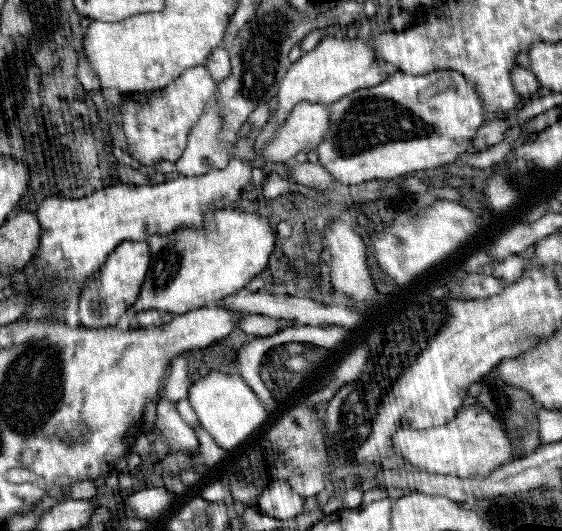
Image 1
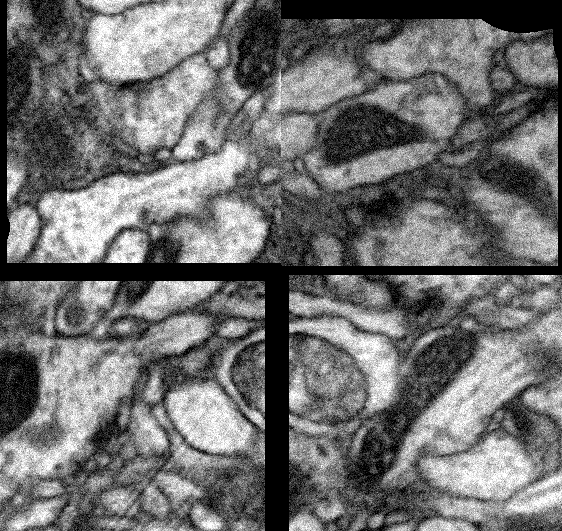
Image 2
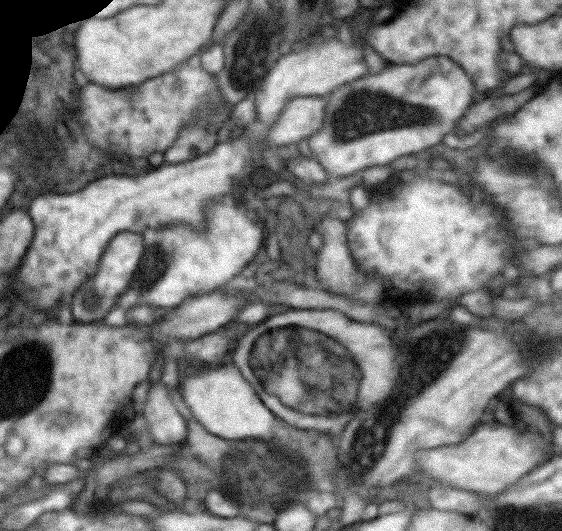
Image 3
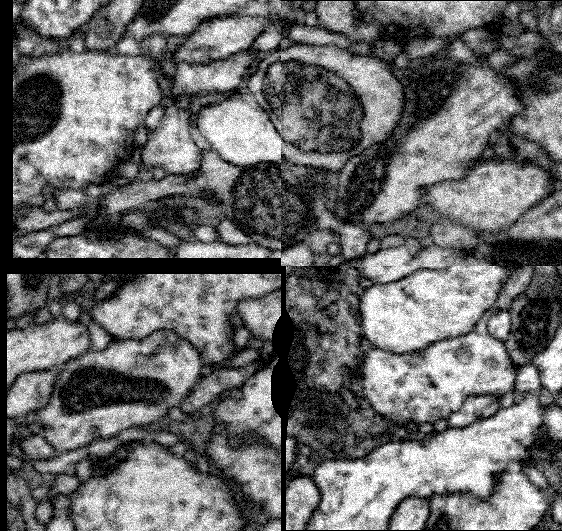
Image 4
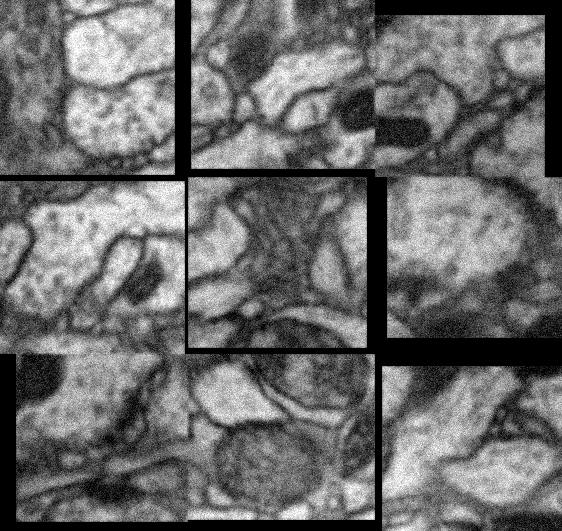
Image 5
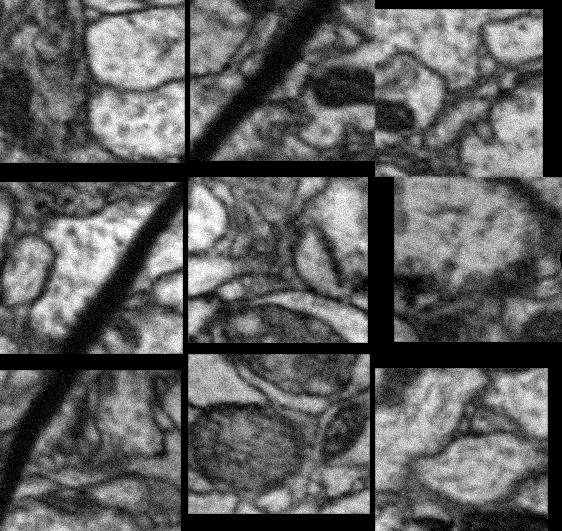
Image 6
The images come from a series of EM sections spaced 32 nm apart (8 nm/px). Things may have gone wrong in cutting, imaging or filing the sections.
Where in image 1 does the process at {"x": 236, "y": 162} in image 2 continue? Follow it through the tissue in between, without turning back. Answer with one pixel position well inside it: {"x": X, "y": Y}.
{"x": 77, "y": 235}

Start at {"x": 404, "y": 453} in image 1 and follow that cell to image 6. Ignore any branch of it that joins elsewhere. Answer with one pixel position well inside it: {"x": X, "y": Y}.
{"x": 478, "y": 469}

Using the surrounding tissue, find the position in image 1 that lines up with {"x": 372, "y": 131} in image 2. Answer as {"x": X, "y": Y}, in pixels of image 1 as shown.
{"x": 387, "y": 124}

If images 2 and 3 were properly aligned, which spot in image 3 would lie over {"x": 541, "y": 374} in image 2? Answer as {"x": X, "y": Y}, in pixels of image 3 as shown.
{"x": 533, "y": 365}

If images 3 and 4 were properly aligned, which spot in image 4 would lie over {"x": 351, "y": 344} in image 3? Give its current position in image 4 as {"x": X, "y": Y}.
{"x": 351, "y": 79}

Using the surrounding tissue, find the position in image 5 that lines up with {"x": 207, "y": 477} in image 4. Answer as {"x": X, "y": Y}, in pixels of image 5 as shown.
{"x": 492, "y": 188}

